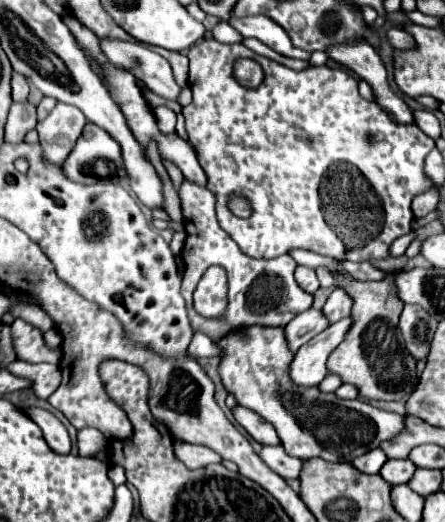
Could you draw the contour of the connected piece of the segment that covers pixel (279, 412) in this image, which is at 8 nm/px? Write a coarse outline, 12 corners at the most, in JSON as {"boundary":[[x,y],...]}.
{"boundary":[[284,329],[218,345],[224,387],[292,457],[350,461],[404,415],[294,387]]}

